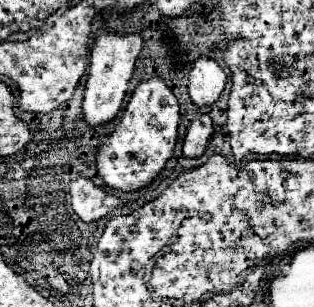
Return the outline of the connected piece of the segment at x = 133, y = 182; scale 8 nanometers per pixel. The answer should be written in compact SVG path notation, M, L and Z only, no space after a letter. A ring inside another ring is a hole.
M150 78L146 82L140 82L114 132L110 136L104 136L102 146L98 148L96 164L104 184L112 190L136 192L158 178L158 174L174 154L178 142L178 124L180 106L164 80Z

